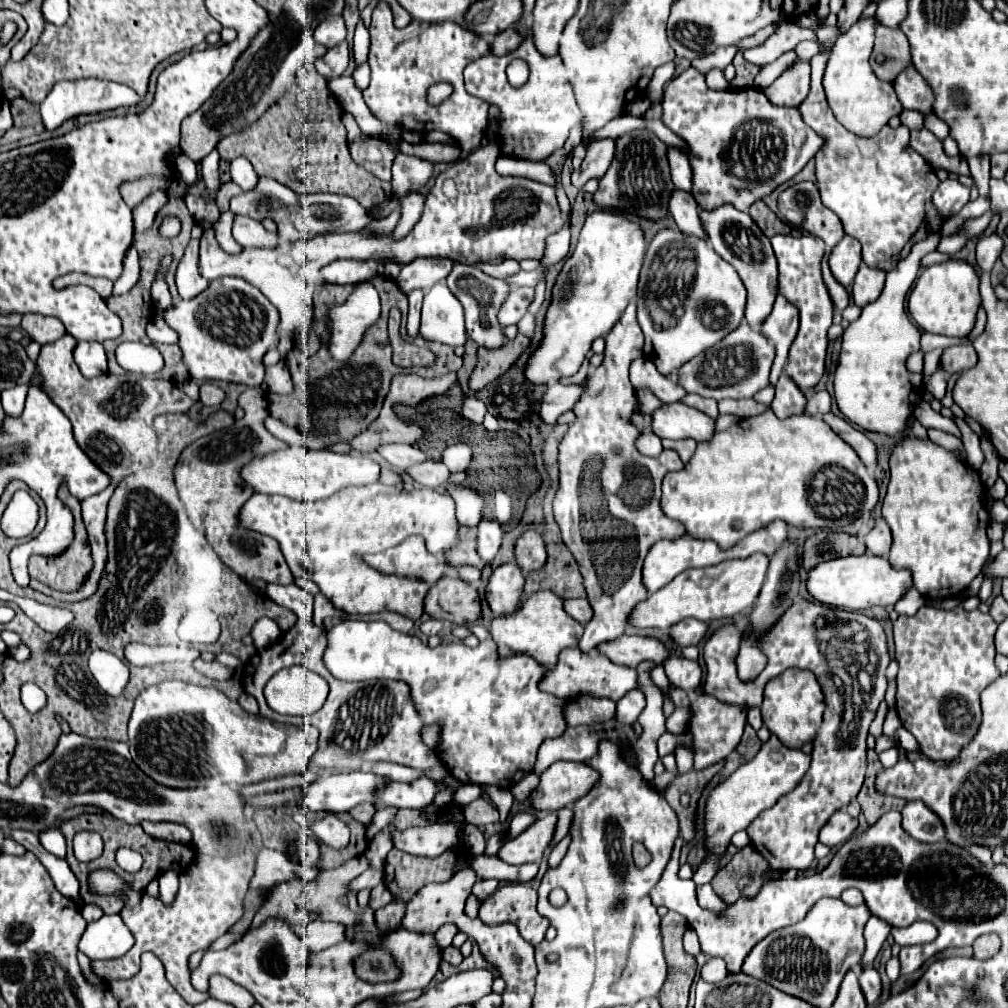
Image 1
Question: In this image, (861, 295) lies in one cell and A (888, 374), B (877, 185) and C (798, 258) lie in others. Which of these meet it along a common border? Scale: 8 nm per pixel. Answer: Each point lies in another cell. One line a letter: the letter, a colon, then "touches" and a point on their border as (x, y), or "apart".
A: touches (879, 294)
B: touches (872, 267)
C: apart

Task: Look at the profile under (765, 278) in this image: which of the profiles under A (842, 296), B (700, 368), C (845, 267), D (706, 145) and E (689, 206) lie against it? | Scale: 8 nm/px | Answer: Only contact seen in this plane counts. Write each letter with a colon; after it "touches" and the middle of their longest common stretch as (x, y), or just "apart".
A: apart
B: touches (750, 325)
C: apart
D: touches (724, 205)
E: touches (702, 225)

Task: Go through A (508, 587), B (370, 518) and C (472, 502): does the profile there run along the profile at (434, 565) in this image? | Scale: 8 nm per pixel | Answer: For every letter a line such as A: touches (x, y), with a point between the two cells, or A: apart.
A: apart
B: touches (395, 546)
C: apart

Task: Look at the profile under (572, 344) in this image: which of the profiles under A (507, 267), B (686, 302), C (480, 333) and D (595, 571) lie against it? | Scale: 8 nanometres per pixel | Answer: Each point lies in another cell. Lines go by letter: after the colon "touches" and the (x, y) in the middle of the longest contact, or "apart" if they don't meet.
A: apart
B: touches (640, 269)
C: apart
D: touches (620, 317)

